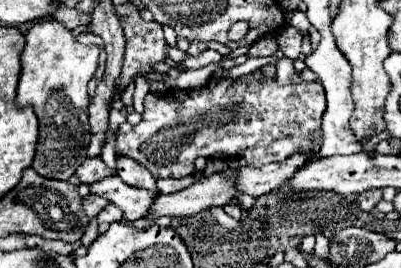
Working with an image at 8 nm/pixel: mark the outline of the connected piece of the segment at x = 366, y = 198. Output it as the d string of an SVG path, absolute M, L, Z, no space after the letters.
M365 190L361 194L355 194L355 202L363 212L369 212L379 200L381 200L381 190Z

